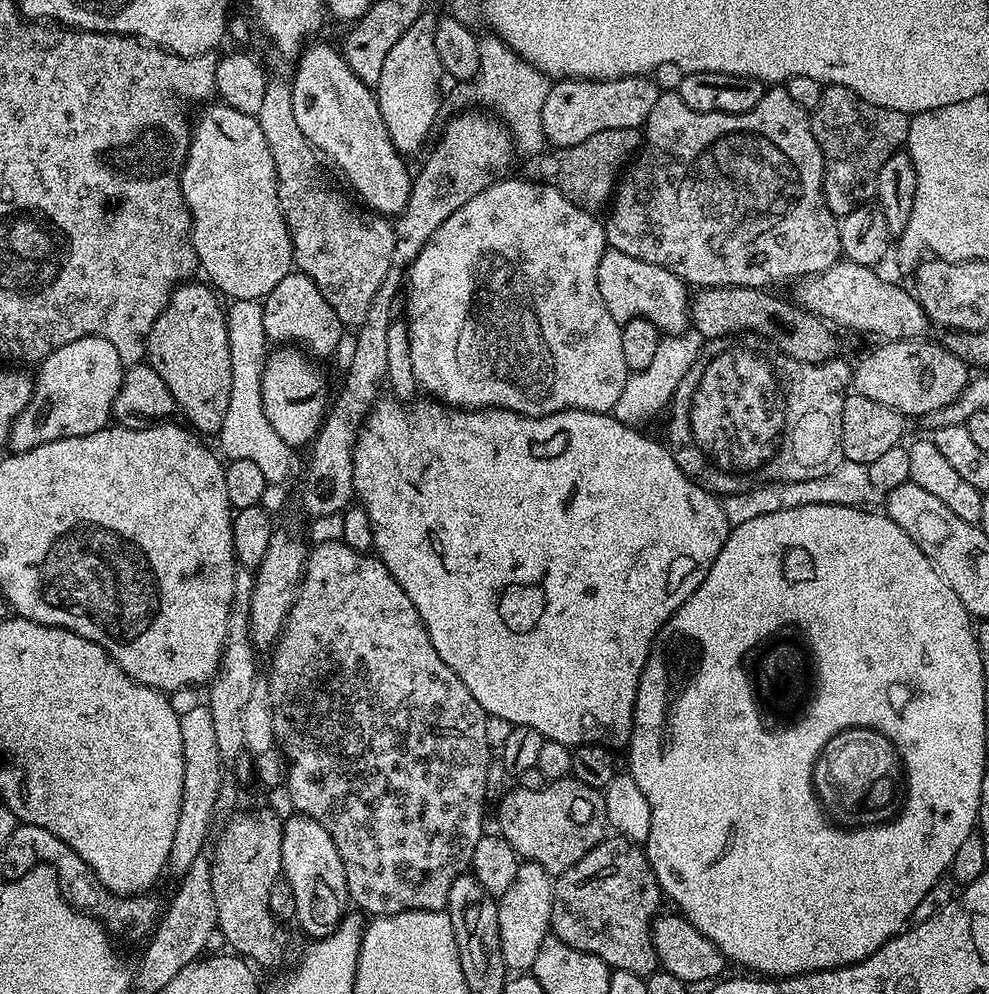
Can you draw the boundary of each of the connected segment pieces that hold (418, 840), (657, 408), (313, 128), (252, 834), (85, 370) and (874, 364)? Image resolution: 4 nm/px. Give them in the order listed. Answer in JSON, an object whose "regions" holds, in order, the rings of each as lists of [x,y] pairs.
{"regions":[[[[340,538],[324,540],[316,549],[313,547],[309,551],[300,592],[289,610],[284,631],[276,641],[271,656],[272,681],[268,684],[268,692],[272,695],[272,732],[281,740],[279,743],[287,757],[286,791],[292,799],[293,809],[299,815],[314,818],[314,822],[321,824],[326,834],[334,838],[334,846],[338,846],[338,854],[346,870],[349,901],[361,913],[372,918],[414,910],[445,911],[450,886],[454,886],[459,876],[469,871],[474,846],[478,846],[480,837],[486,832],[484,795],[488,792],[490,749],[486,742],[486,722],[489,715],[482,706],[478,706],[474,694],[466,690],[462,678],[458,678],[458,674],[454,674],[454,670],[450,670],[442,658],[438,658],[438,650],[434,650],[434,642],[430,642],[430,634],[418,610],[414,610],[414,602],[410,602],[406,590],[398,586],[384,563],[375,555],[352,548]]],[[[695,330],[665,335],[660,341],[650,366],[646,366],[646,370],[641,372],[631,373],[626,378],[626,386],[622,386],[622,394],[618,394],[618,402],[614,409],[616,419],[621,420],[623,424],[640,426],[643,425],[643,420],[658,415],[660,411],[663,413],[671,405],[673,396],[681,391],[683,384],[680,383],[687,378],[688,371],[691,370],[692,363],[699,354],[700,343],[702,343],[702,337]]],[[[311,44],[303,49],[294,64],[294,119],[312,147],[325,157],[328,155],[344,171],[345,178],[352,183],[351,191],[356,191],[355,195],[371,211],[395,217],[410,198],[414,176],[411,171],[408,173],[405,157],[388,136],[375,91],[356,75],[355,68],[347,65],[339,47]]],[[[271,810],[238,815],[227,821],[229,824],[225,826],[211,857],[218,929],[224,935],[225,945],[233,953],[253,965],[276,968],[288,952],[285,925],[273,916],[270,906],[270,890],[277,887],[282,876],[284,820]]],[[[78,338],[51,352],[39,361],[37,368],[40,369],[34,372],[30,402],[18,414],[8,435],[8,448],[12,452],[25,452],[46,442],[94,434],[109,427],[116,395],[124,384],[126,366],[106,338]]],[[[928,338],[915,340],[890,340],[877,343],[873,352],[868,352],[860,361],[855,361],[850,384],[859,395],[874,398],[874,402],[882,402],[882,406],[890,406],[895,412],[901,412],[906,418],[919,418],[938,410],[942,406],[950,406],[958,394],[968,385],[970,379],[969,365],[944,347],[943,343],[931,344]]]]}

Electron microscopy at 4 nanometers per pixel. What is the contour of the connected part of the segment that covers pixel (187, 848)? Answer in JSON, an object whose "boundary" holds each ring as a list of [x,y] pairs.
{"boundary":[[[202,706],[181,716],[180,725],[184,756],[182,806],[179,812],[179,826],[174,834],[171,854],[168,856],[169,869],[174,870],[178,876],[184,875],[205,849],[208,828],[216,816],[214,808],[222,774],[222,760],[218,752],[211,712],[207,707]]]}

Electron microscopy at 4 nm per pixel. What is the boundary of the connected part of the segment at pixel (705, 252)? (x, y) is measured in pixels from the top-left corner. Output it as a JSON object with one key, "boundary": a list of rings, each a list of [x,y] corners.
{"boundary":[[[783,86],[769,87],[758,106],[745,112],[695,112],[690,110],[690,106],[686,106],[686,102],[682,102],[679,91],[661,91],[658,102],[654,102],[654,110],[650,110],[642,125],[642,143],[634,159],[627,165],[626,171],[619,177],[607,212],[604,234],[611,247],[617,248],[622,254],[630,254],[630,258],[662,266],[689,286],[767,289],[772,286],[768,284],[784,284],[787,280],[795,282],[803,280],[805,276],[818,274],[837,263],[842,256],[840,222],[830,210],[830,206],[826,206],[824,159],[812,133],[812,121],[806,109],[798,106],[794,98],[790,98]]]}

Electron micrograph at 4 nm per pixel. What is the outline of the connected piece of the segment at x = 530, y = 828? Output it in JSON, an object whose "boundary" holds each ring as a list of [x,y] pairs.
{"boundary":[[[573,776],[549,781],[542,791],[522,790],[517,787],[508,793],[498,808],[498,828],[504,840],[510,842],[516,855],[524,860],[532,860],[553,876],[560,875],[570,866],[581,860],[594,846],[601,843],[608,830],[606,802],[599,790],[586,786]]]}

